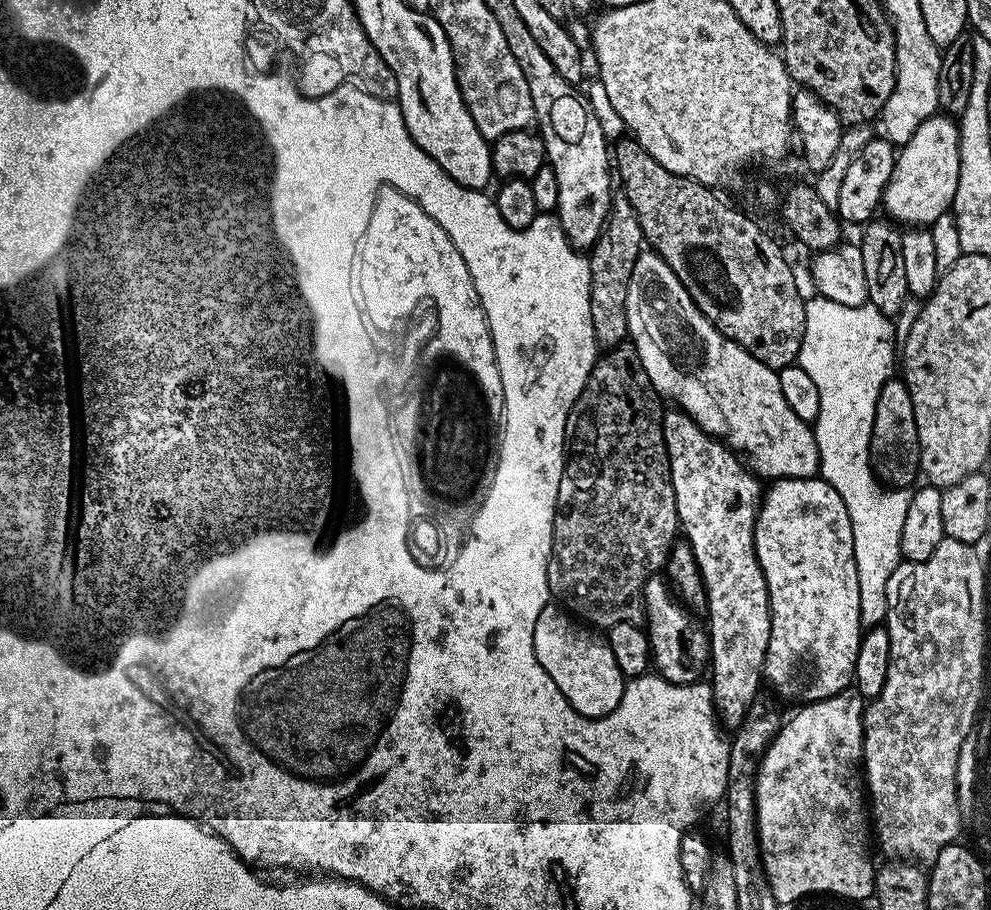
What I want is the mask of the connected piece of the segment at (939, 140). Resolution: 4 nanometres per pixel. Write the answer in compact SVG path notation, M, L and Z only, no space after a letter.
M934 115L922 122L910 142L899 149L894 174L884 191L883 211L888 211L887 215L900 226L931 226L952 207L958 190L959 169L960 130L957 121L949 115Z

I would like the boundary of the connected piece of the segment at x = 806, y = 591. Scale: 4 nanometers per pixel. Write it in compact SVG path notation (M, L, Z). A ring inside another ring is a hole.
M822 478L777 480L763 493L756 518L756 557L768 583L772 608L770 642L764 676L788 700L815 704L843 692L854 680L854 662L862 635L858 602L858 566L854 562L854 530L842 494Z

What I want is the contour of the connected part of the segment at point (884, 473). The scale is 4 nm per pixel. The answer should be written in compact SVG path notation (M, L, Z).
M889 378L878 394L878 406L874 410L874 426L868 447L869 464L873 475L887 487L908 488L919 475L920 439L914 422L914 402L910 402L910 390L903 379Z

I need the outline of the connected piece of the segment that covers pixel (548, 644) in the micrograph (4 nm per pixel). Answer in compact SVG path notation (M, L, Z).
M549 606L538 614L536 637L532 639L534 654L542 670L554 678L554 686L558 686L573 712L589 718L609 716L618 702L622 702L626 683L622 670L618 670L618 662L614 662L607 639L592 632L595 631L569 615L563 607Z

